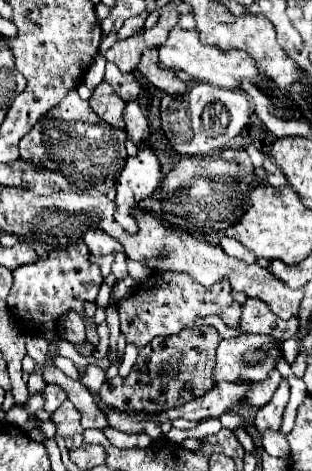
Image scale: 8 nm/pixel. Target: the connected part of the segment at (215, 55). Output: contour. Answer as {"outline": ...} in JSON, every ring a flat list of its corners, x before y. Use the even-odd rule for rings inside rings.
{"outline":[[174,26,168,32,166,42,156,46,156,52,158,52,158,66,162,70,180,70,180,72,184,72,192,78,198,78,200,82,208,82,212,86,220,86,220,88,226,88,226,90,232,90,232,92,240,90,238,80,242,80,242,78,250,80,252,84,262,82,258,70,254,68,252,58,248,58,244,52,230,50,228,54,222,54,220,50,214,50,214,46,204,46,198,40,196,30,184,30,180,26]]}

